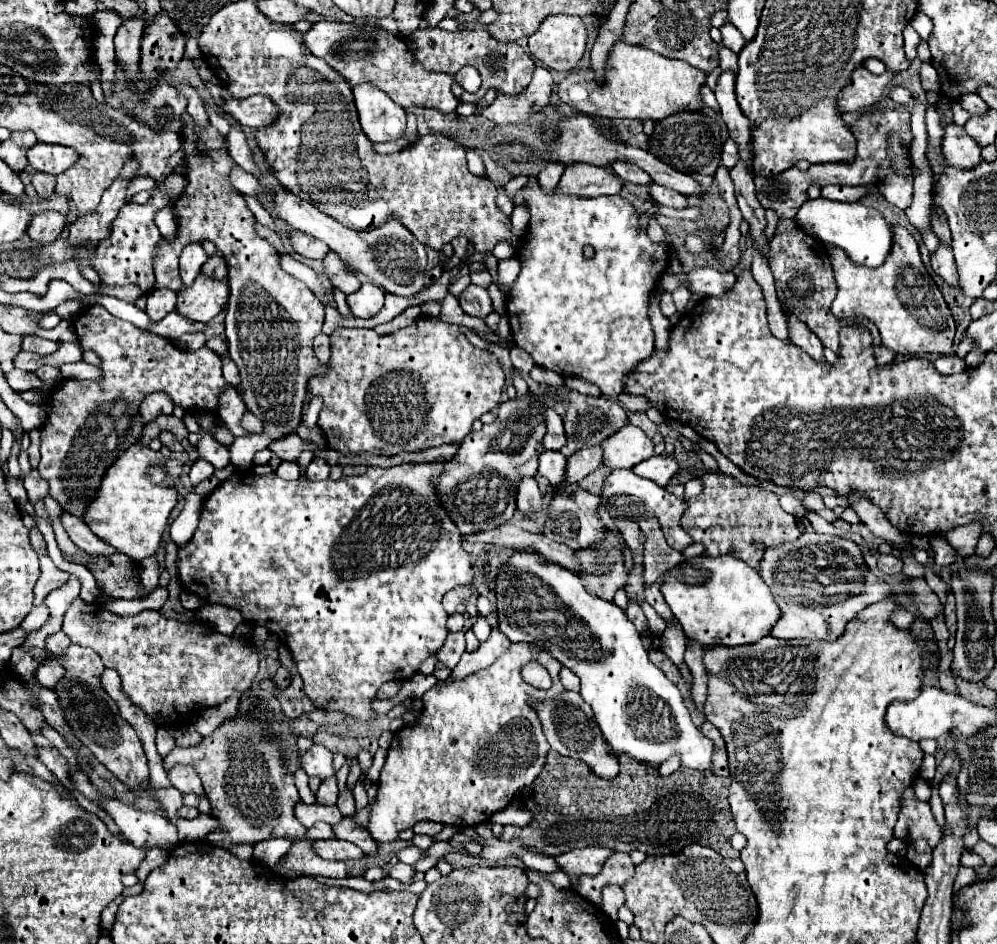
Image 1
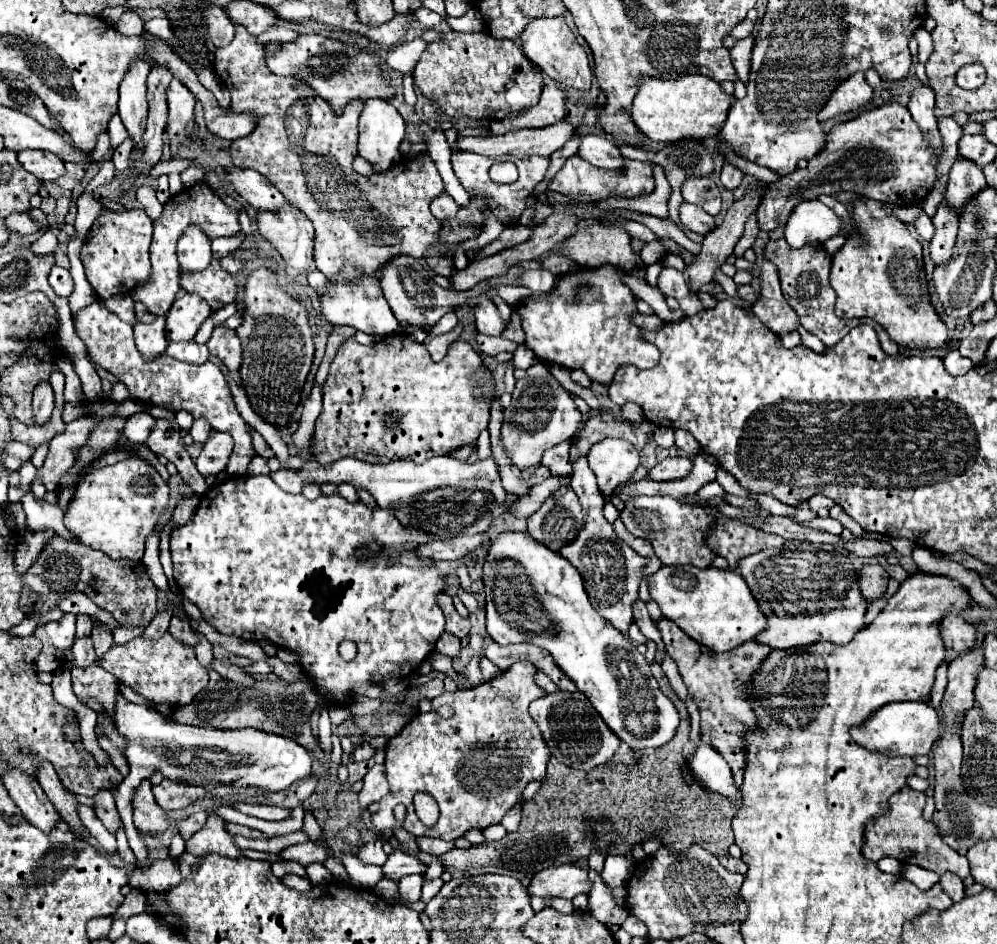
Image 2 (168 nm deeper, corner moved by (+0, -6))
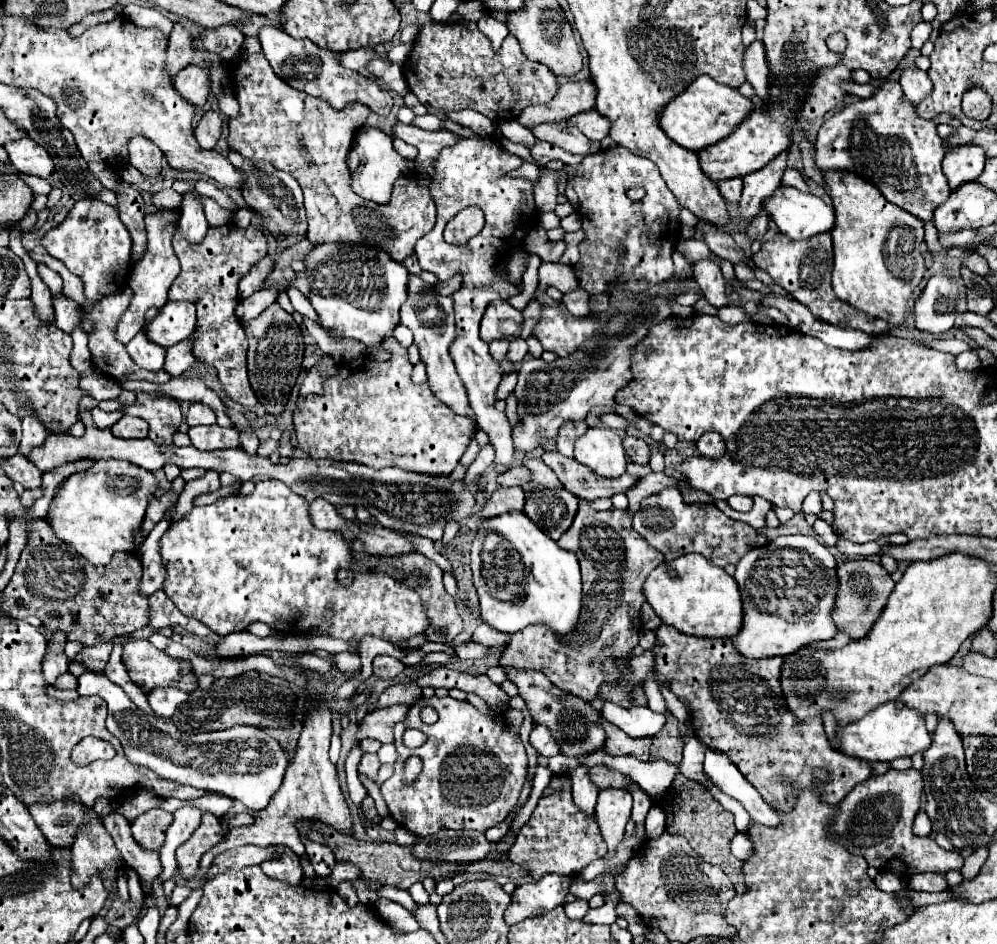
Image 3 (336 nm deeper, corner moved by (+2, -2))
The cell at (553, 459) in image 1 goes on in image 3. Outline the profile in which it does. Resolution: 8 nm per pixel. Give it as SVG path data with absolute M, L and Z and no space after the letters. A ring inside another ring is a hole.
M512 466L502 474L498 474L496 478L500 486L520 486L522 482L528 482L528 480L530 480L530 474L524 470L524 466Z

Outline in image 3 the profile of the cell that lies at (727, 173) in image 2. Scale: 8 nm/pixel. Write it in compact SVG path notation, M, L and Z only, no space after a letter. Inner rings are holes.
M730 178L730 180L722 180L718 182L718 190L724 196L726 202L736 204L742 196L742 178Z

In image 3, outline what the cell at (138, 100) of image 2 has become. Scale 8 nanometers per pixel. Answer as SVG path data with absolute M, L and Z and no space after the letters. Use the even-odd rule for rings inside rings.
M134 138L134 142L130 142L128 162L146 178L156 178L162 168L162 152L152 142L146 142L146 138Z

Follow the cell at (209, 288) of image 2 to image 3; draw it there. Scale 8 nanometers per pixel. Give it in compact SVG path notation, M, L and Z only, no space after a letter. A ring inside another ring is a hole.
M230 222L226 226L208 228L206 238L200 244L190 244L184 234L176 230L172 236L172 246L182 264L182 270L172 282L168 298L188 300L196 304L198 320L196 332L192 336L192 354L196 362L208 364L216 370L222 384L222 396L248 408L256 406L258 400L250 388L246 374L248 340L244 334L244 326L236 318L234 310L238 306L238 282L268 252L268 240L264 230L252 224L248 228L238 228L234 222Z

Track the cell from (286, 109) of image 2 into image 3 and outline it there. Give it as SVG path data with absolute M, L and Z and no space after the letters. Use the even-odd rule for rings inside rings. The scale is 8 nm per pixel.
M262 54L250 56L250 58L240 58L232 70L232 92L236 100L240 102L240 116L230 120L230 136L228 144L232 150L240 152L244 158L250 160L268 160L272 162L278 170L288 172L298 180L304 192L304 206L308 212L308 240L312 244L322 244L322 242L364 242L370 246L378 246L386 252L392 254L396 262L406 260L414 252L414 244L428 234L434 224L436 224L436 208L434 202L428 194L428 188L422 188L416 178L404 176L398 180L398 186L392 190L392 200L386 206L380 206L376 202L360 198L350 182L350 170L346 166L346 156L354 144L354 132L362 124L366 124L366 118L370 114L370 108L360 102L350 102L342 110L334 110L326 100L314 98L306 92L298 92L286 82L278 80L278 76L270 70L270 64Z

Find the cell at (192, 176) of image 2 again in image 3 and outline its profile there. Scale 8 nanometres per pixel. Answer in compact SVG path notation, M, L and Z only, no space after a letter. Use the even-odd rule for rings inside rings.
M206 112L194 128L194 136L196 136L198 144L206 150L212 150L218 144L220 132L222 132L222 120L216 112Z

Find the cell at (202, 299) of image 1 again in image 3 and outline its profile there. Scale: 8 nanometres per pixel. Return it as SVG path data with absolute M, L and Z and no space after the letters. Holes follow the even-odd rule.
M168 300L152 322L146 322L144 334L150 342L170 348L196 330L196 306L192 302L172 302Z

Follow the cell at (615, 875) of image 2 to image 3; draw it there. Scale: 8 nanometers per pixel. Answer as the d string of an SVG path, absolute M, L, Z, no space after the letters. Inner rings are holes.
M598 876L596 880L582 880L582 878L574 878L574 882L570 884L570 892L576 896L576 898L582 898L582 900L590 900L596 892L598 892L598 886L600 886L600 880L602 876Z

